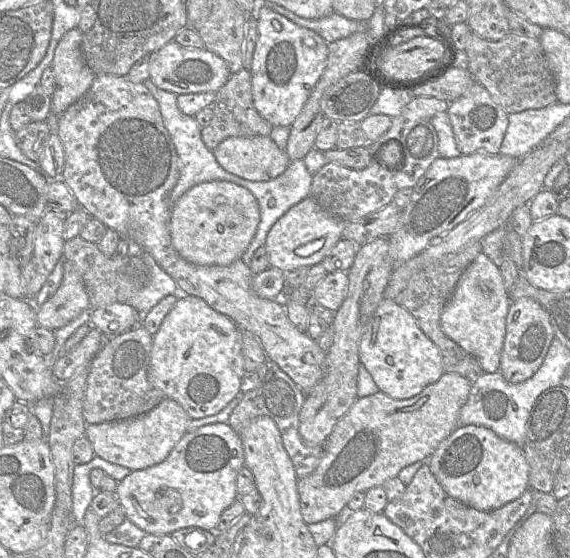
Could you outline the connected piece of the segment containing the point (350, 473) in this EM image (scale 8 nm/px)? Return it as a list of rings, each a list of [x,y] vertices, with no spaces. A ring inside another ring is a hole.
[[[444,372],[438,381],[409,399],[394,399],[381,391],[358,397],[326,440],[324,455],[316,470],[298,480],[301,513],[306,524],[338,518],[346,512],[347,504],[356,493],[366,493],[372,488],[383,486],[388,480],[397,477],[405,467],[427,461],[440,443],[459,426],[460,410],[468,400],[472,385],[458,373]]]

